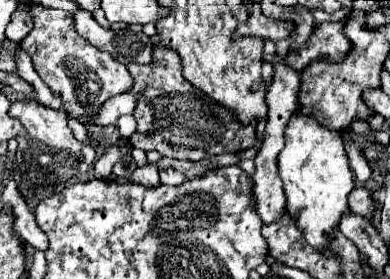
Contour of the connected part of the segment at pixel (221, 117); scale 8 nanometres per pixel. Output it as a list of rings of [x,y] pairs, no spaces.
[[[157,44],[151,64],[129,64],[127,68],[135,78],[133,90],[141,92],[139,104],[133,112],[137,130],[129,138],[133,148],[145,152],[157,150],[161,156],[175,160],[203,160],[211,154],[243,150],[243,138],[247,142],[251,140],[251,146],[255,144],[257,122],[251,122],[251,128],[239,126],[239,120],[227,112],[227,108],[219,106],[213,98],[207,98],[201,90],[195,90],[181,74],[181,58],[175,50]]]

